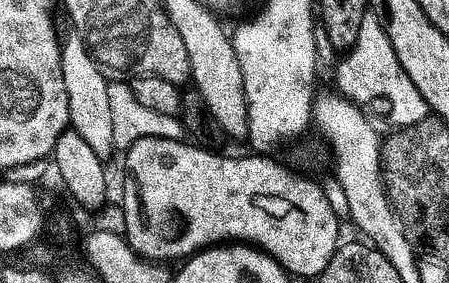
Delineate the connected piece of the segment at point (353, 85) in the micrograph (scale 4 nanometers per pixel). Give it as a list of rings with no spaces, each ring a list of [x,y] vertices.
[[[377,24],[360,27],[355,43],[347,52],[349,54],[337,68],[338,93],[353,102],[361,102],[365,96],[379,96],[391,101],[391,110],[395,117],[403,118],[404,127],[424,122],[429,114],[427,102],[409,80],[408,74],[403,72],[386,29]]]

